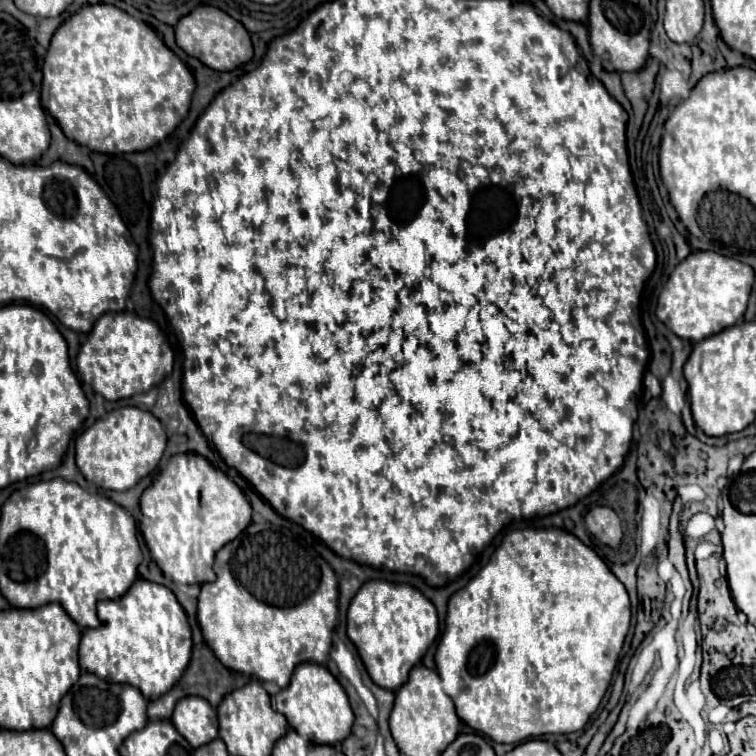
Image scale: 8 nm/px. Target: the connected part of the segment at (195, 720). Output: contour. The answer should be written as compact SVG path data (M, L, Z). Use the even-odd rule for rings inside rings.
M199 697L181 699L175 705L171 717L175 729L191 743L191 747L201 747L217 737L219 721L215 709Z

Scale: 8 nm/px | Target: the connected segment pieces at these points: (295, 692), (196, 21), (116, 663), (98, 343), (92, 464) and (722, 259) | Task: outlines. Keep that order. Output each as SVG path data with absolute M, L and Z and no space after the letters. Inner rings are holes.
M301 663L299 667L295 667L289 687L281 689L275 695L275 707L281 715L287 717L289 725L309 743L335 745L351 733L353 711L349 707L349 699L339 681L323 665Z
M199 5L191 15L177 23L175 41L187 55L197 57L215 71L233 71L253 57L253 43L247 29L221 9L209 5Z
M137 579L121 601L97 603L101 627L85 629L79 663L85 671L107 683L137 687L147 701L165 695L185 673L191 659L191 629L177 597L163 585Z
M103 315L77 355L76 372L107 401L119 401L158 385L171 373L173 364L173 350L155 323L135 315Z
M121 407L97 419L95 425L77 437L77 467L87 481L97 483L101 489L127 491L157 467L165 451L165 443L165 429L155 415L139 407Z
M695 251L671 273L671 279L663 287L663 295L659 295L655 313L677 337L697 343L743 319L751 287L753 269L749 265L713 251Z

